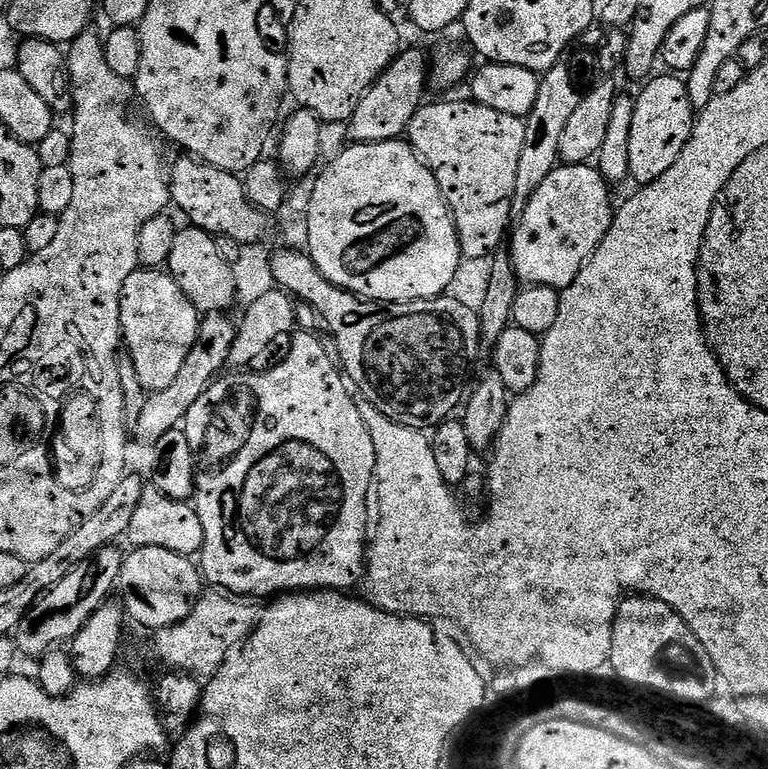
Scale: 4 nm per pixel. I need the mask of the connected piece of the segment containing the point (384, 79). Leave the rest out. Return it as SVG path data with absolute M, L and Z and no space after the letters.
M405 47L396 60L381 76L370 86L370 90L358 102L358 110L354 110L352 119L347 121L348 140L358 144L373 144L383 140L399 140L405 135L414 118L414 114L425 103L424 87L427 89L430 84L430 60L426 55L423 56L416 48Z

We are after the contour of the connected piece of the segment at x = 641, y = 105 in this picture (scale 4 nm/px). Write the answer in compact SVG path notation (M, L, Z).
M653 75L643 85L640 97L635 97L636 110L634 126L630 128L630 176L637 185L652 184L688 147L688 139L692 137L692 127L698 119L698 111L691 104L688 85L679 75Z

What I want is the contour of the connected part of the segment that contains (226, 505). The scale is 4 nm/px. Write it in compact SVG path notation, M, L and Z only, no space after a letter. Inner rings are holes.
M297 331L291 337L292 349L281 364L274 365L269 372L236 370L233 371L233 376L221 375L212 381L206 394L202 394L202 398L198 398L198 402L194 402L194 406L190 406L190 410L184 416L182 429L189 439L190 446L195 449L198 465L194 507L204 531L204 546L198 553L198 567L209 585L237 598L252 598L248 596L272 598L277 594L301 590L352 590L352 587L359 580L361 583L366 576L366 561L370 547L368 500L370 504L370 493L373 491L376 479L374 438L370 438L370 430L366 426L364 415L360 413L360 404L352 401L352 396L348 393L349 385L333 353L329 349L329 353L324 349L320 339L321 337L315 332Z

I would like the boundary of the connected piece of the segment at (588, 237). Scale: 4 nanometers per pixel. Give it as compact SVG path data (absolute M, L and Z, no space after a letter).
M561 163L538 186L523 205L520 225L510 236L512 264L521 285L544 284L547 288L563 290L578 278L612 225L614 203L608 191L608 181L599 167L591 163Z

